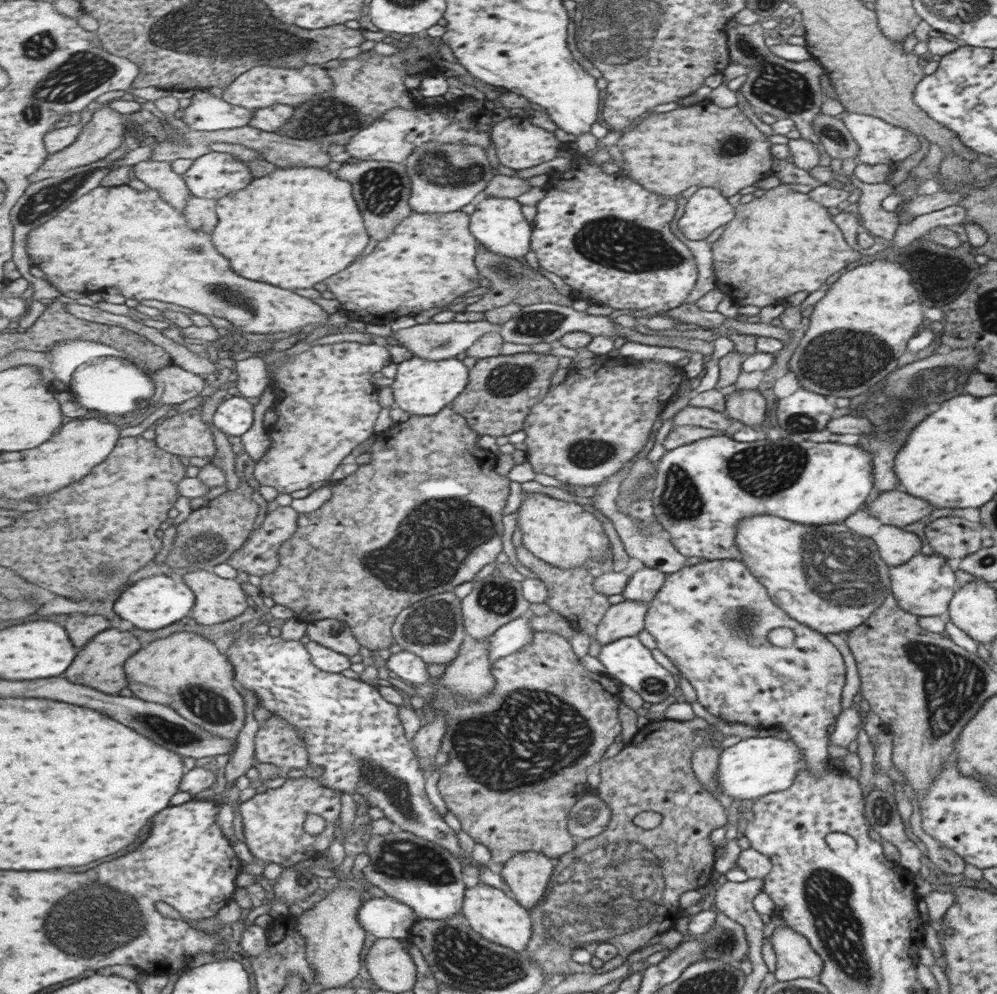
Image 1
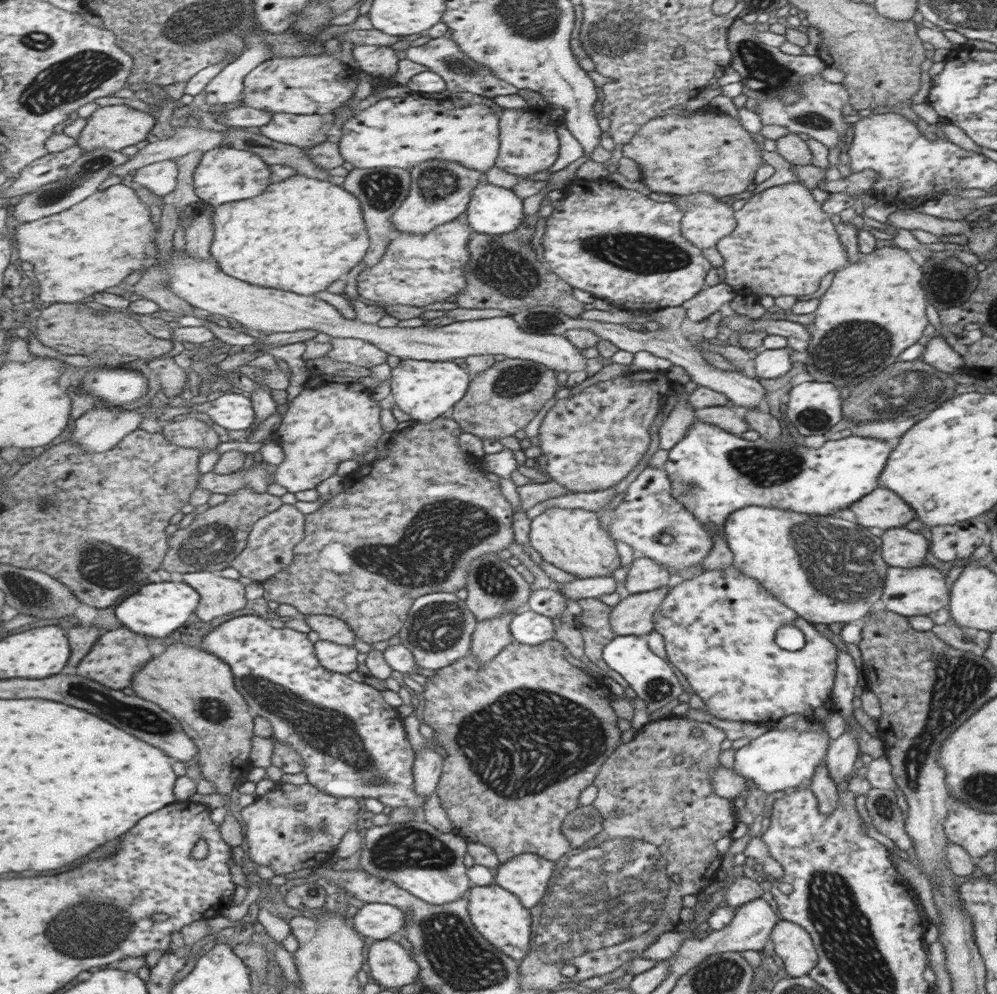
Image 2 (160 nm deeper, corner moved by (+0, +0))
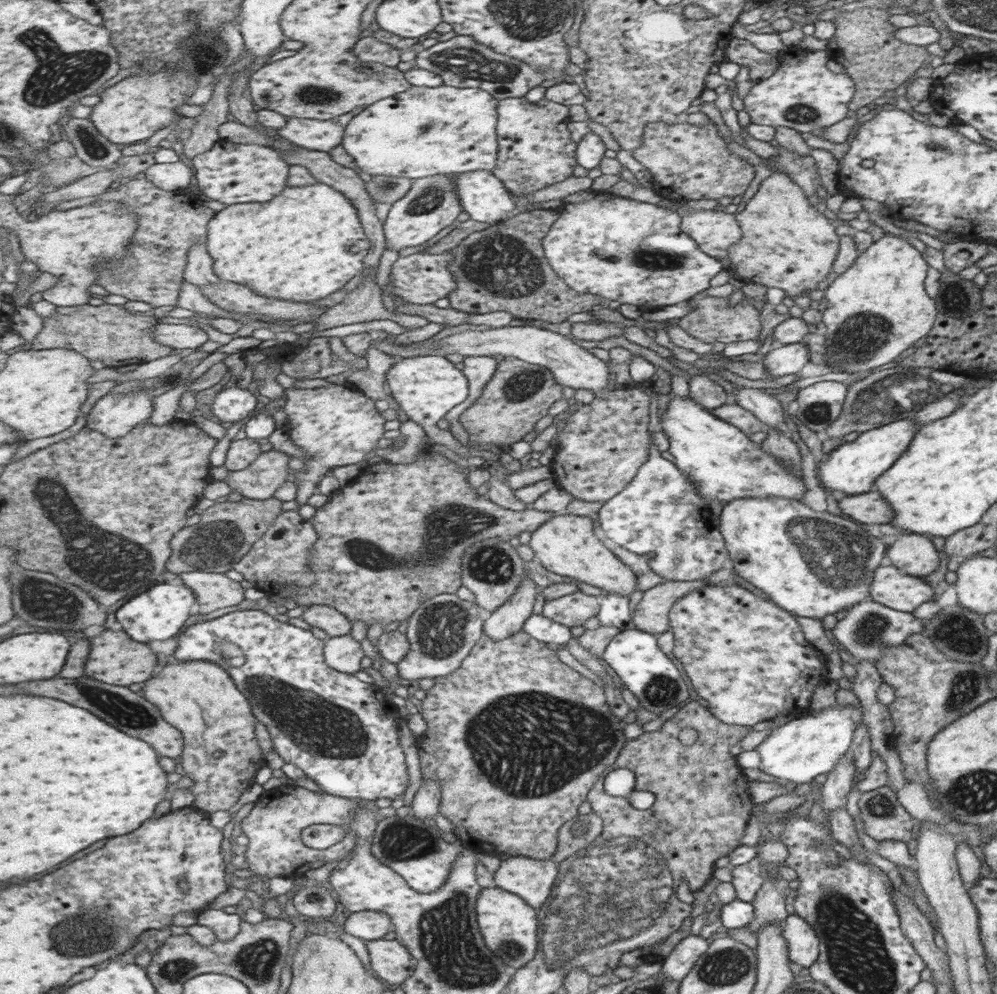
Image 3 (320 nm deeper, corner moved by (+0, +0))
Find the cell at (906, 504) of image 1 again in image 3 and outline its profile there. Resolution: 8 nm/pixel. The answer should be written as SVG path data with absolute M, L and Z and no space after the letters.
M875 489L868 493L839 495L838 507L856 524L887 524L893 521L893 512L889 510L888 502L885 502L881 496Z

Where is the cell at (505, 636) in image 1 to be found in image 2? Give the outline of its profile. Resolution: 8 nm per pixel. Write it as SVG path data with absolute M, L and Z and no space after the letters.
M533 611L515 614L509 623L513 640L526 645L536 645L554 638L554 625L550 617Z

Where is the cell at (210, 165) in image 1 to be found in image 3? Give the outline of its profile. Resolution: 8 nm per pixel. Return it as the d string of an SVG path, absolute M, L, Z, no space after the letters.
M221 139L210 151L198 154L191 161L202 198L217 200L226 205L267 203L279 197L288 187L291 165L273 147Z

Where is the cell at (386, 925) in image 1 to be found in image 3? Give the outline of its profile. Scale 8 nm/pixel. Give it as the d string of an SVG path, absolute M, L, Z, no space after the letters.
M369 910L351 913L345 921L344 930L366 943L383 939L385 934L395 931L395 925L387 913Z

